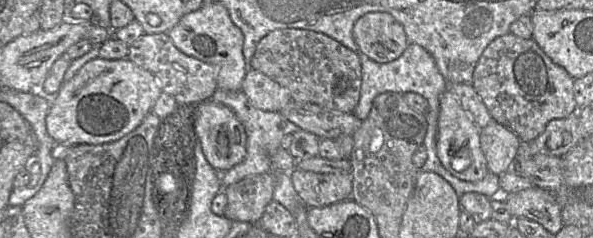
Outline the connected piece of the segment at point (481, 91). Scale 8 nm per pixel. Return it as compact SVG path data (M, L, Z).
M510 32L495 38L483 51L473 72L472 85L492 119L514 132L522 143L531 142L549 121L568 117L576 107L574 79L568 72L555 64L533 38L523 39Z

